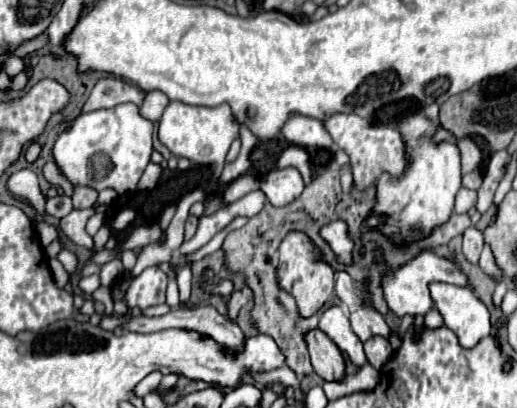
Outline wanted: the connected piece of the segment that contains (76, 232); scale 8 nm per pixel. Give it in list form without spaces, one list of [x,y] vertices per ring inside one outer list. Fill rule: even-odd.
[[[98,205],[98,207],[90,207],[90,209],[82,209],[82,211],[74,209],[70,215],[66,215],[60,221],[60,229],[68,239],[72,239],[76,245],[86,247],[94,255],[96,253],[94,239],[86,233],[86,221],[96,213],[106,213],[106,209],[108,209],[108,205]]]

